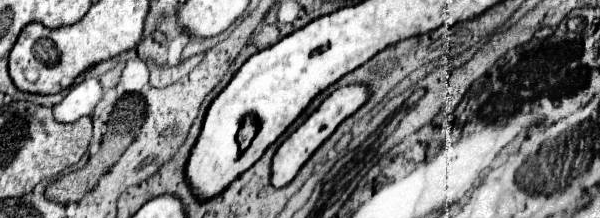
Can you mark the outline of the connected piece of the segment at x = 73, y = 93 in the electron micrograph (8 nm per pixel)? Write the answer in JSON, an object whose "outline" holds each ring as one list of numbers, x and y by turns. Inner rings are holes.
{"outline":[[83,79,81,83,73,85,69,95,53,105,53,115,59,123,71,123,81,119,83,115,91,115,95,105,101,101,103,97,103,85,99,83,99,79]]}

